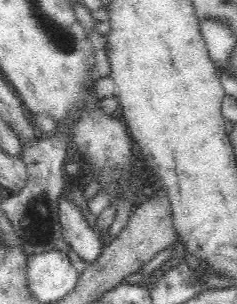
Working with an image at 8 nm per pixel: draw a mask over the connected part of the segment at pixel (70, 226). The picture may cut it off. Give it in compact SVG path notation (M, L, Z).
M65 194L57 202L57 220L62 227L62 240L70 244L87 264L93 262L101 252L101 235L96 233L81 213L81 210Z

